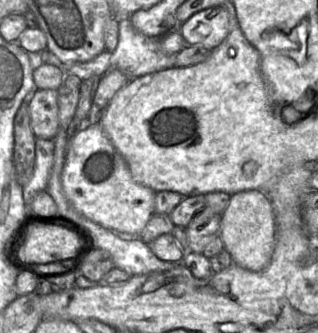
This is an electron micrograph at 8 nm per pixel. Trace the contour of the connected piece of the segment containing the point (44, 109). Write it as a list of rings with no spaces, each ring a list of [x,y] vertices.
[[[36,90],[30,96],[29,112],[34,136],[53,139],[59,129],[58,90]]]

